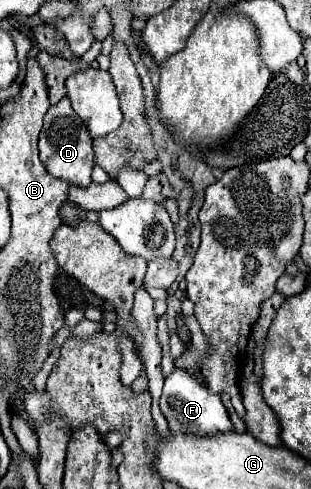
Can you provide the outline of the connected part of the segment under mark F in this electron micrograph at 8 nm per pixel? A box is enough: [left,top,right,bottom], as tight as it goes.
[161,369,233,435]

